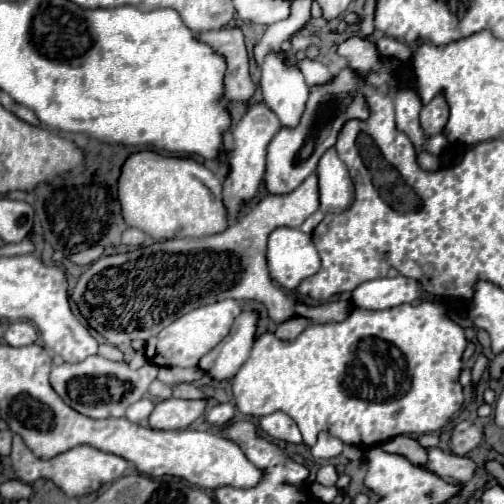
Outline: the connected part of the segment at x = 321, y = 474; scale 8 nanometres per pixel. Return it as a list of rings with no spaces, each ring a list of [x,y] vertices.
[[[324,465],[324,467],[318,469],[318,475],[316,475],[316,481],[318,483],[330,487],[330,485],[336,483],[336,479],[338,479],[338,471],[336,471],[334,465]]]

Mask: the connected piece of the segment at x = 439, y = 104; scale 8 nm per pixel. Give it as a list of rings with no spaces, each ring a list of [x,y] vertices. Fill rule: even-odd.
[[[438,93],[430,103],[426,103],[420,111],[420,127],[428,137],[438,135],[444,131],[444,125],[448,123],[448,103],[444,93]]]

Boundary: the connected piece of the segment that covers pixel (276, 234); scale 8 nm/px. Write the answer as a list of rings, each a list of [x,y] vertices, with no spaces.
[[[278,227],[270,233],[266,261],[270,277],[284,289],[296,289],[302,279],[320,269],[320,257],[312,237],[292,227]]]

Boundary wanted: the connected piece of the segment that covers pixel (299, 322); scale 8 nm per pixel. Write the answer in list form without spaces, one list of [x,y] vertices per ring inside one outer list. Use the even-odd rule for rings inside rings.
[[[294,317],[294,319],[288,319],[284,323],[278,325],[278,329],[274,331],[276,337],[280,337],[282,341],[294,341],[306,327],[308,327],[308,319],[304,317]]]

